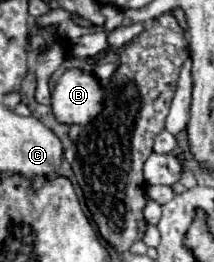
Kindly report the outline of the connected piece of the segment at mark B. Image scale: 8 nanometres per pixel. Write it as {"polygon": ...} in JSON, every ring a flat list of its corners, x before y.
{"polygon":[[79,68,67,70,59,82,55,84,53,92,51,92,51,106,53,106,53,114,59,122,63,124,89,124,93,118,97,118,105,106,105,94,103,88,99,84,99,80,93,74,85,74]]}

